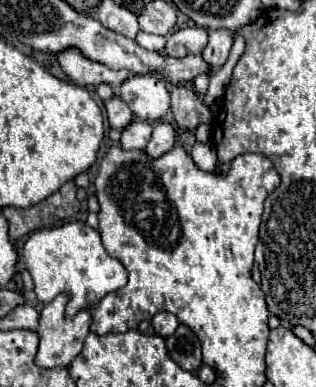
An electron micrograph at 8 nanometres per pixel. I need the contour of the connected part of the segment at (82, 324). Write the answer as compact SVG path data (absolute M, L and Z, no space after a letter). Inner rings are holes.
M59 294L53 302L45 304L41 310L41 320L39 320L39 350L35 356L37 366L41 368L55 368L55 366L69 366L73 358L81 352L85 336L91 332L91 310L79 310L75 316L67 318L65 316L65 306L69 302L67 294Z

